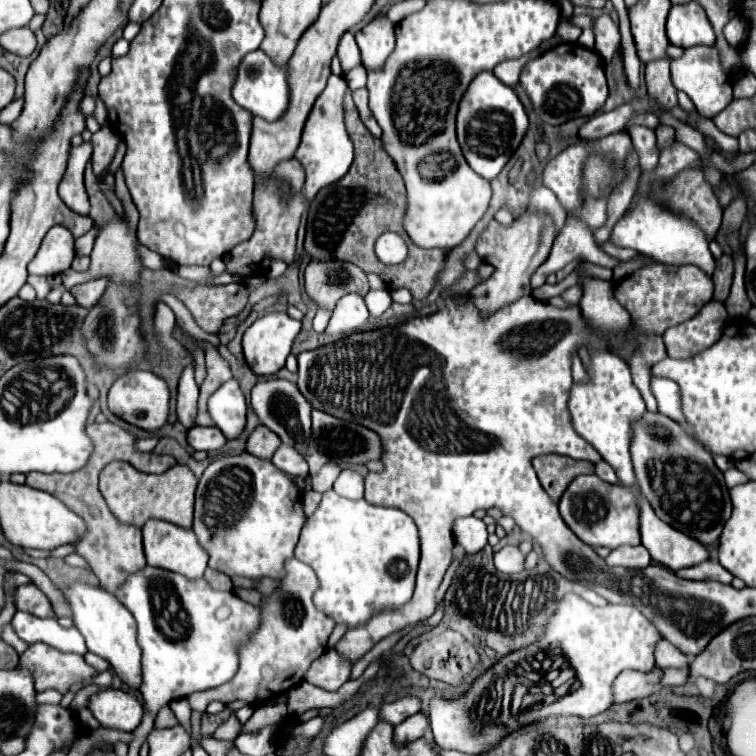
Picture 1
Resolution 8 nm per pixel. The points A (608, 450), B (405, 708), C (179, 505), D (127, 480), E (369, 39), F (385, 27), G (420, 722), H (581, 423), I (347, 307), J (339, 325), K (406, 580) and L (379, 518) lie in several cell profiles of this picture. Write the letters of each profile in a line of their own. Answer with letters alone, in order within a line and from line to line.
A H
B
C D
E F
G
I J
K L

